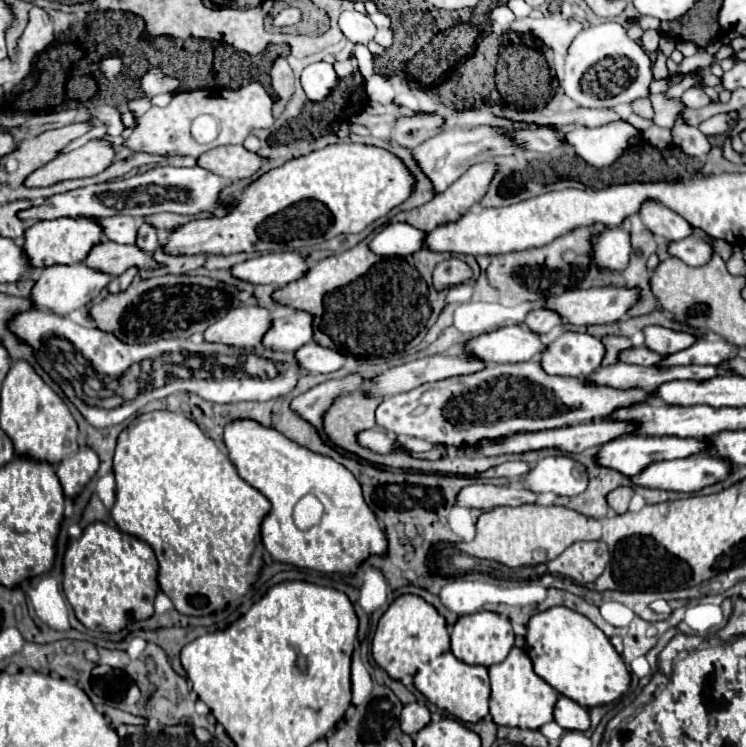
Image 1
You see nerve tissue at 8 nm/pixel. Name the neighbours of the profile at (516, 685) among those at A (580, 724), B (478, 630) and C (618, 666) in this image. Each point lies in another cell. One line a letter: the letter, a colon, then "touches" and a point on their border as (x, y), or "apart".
A: touches (554, 705)
B: touches (503, 660)
C: touches (538, 674)

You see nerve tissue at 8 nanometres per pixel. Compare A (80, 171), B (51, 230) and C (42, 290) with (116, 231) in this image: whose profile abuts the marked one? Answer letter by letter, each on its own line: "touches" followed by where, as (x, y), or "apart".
A: apart
B: touches (101, 226)
C: apart

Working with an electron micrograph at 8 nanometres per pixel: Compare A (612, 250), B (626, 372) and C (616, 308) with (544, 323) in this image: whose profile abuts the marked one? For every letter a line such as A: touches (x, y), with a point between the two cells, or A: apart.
A: apart
B: apart
C: touches (554, 310)

